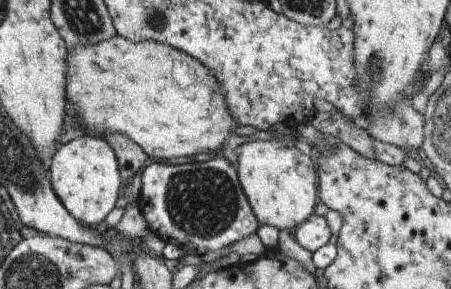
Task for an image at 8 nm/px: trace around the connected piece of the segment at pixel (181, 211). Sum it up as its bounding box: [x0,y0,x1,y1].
[137,155,258,256]

